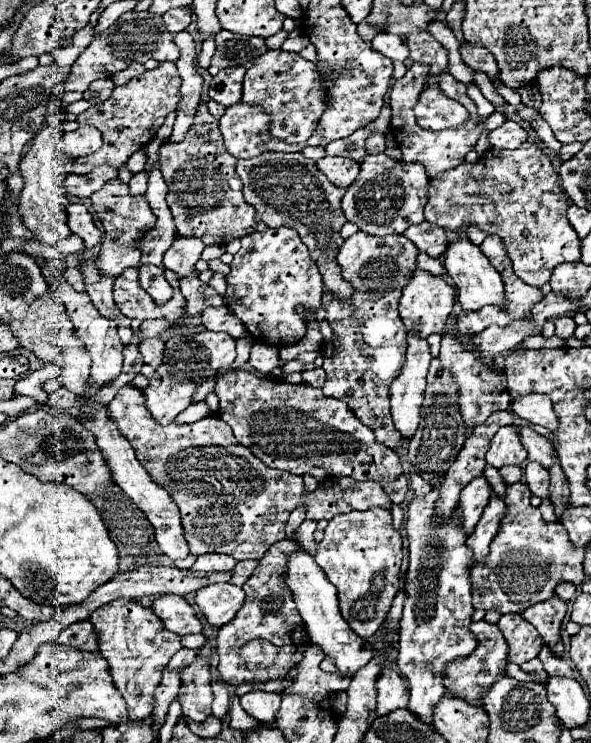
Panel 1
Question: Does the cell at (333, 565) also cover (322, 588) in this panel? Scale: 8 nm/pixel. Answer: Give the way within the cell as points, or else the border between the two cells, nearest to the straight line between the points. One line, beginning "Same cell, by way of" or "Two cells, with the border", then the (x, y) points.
Two cells, with the border (313, 556), (316, 563), (326, 574), (328, 581), (337, 590), (340, 613), (346, 620), (346, 623), (350, 624), (350, 629), (354, 633)

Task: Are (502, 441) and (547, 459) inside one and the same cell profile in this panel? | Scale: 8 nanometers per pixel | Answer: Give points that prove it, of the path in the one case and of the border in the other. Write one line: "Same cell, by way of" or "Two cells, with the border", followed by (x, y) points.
Two cells, with the border (519, 427), (521, 442), (522, 445), (524, 445), (524, 449), (526, 449), (527, 451), (527, 458)

